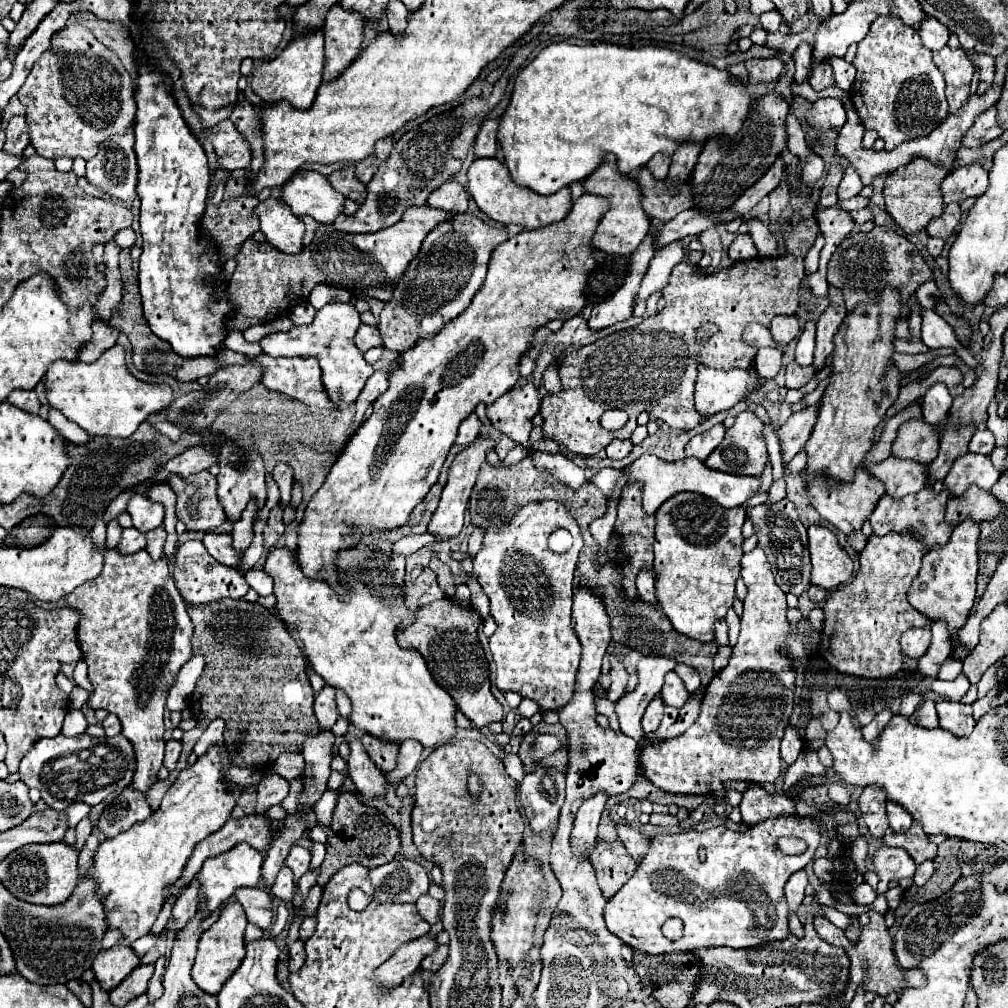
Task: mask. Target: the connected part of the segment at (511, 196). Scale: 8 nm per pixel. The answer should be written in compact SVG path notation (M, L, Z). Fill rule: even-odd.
M475 158L467 172L469 184L467 190L473 196L475 204L481 212L485 212L491 220L501 224L521 224L525 230L533 230L545 224L553 224L563 220L571 210L571 190L561 188L555 194L541 196L525 186L517 186L507 170L497 158Z

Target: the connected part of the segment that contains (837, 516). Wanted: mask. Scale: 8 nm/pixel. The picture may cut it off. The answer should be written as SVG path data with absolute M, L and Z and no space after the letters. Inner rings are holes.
M863 468L861 472L855 472L855 480L851 484L839 484L835 478L829 478L829 474L809 474L805 478L805 492L809 496L811 506L829 520L835 528L849 534L853 530L861 530L863 520L871 514L877 500L885 494L883 482L879 482L875 476L867 474Z

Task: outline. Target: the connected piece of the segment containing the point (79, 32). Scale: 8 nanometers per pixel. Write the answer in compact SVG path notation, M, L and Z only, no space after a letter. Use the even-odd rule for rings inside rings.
M77 24L65 26L65 30L59 30L53 36L49 50L45 50L45 54L41 54L41 58L35 62L17 96L27 108L31 144L35 146L39 156L49 160L55 160L59 156L91 160L97 154L97 146L101 142L105 142L113 134L123 134L135 120L133 82L127 70L113 50L103 46L87 28Z

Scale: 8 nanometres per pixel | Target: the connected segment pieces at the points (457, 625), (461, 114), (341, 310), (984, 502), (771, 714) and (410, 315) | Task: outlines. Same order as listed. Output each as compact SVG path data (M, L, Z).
M435 600L429 606L417 610L415 622L397 634L397 642L403 648L419 650L425 658L435 682L455 698L457 710L461 710L477 728L487 726L489 722L503 720L503 706L491 694L489 682L489 664L481 642L477 640L477 628L481 618L471 608L459 608L451 602Z
M511 68L505 70L505 74L493 84L493 92L485 100L481 100L481 98L467 100L447 112L431 116L421 126L415 126L413 130L405 132L395 142L393 154L389 158L385 158L385 162L381 162L381 168L367 184L367 198L361 204L361 208L357 210L357 214L353 214L353 216L341 214L335 220L335 230L347 232L347 234L383 230L383 228L399 222L405 208L425 206L429 194L433 190L437 190L439 184L451 180L461 170L463 160L467 158L469 150L473 148L473 142L477 138L481 122L503 98L509 76L511 76Z
M331 302L317 310L315 320L307 326L293 326L287 332L273 332L267 334L259 344L265 354L269 356L313 356L319 360L323 372L323 386L329 400L335 408L343 410L355 404L357 396L361 394L367 378L373 374L373 366L369 366L363 358L363 352L355 346L353 338L359 328L359 312L349 302Z
M969 486L959 498L949 498L945 508L945 522L959 524L965 518L983 522L995 518L999 512L1001 504L991 492L983 492L977 486Z
M761 548L743 554L741 576L749 592L743 600L745 608L741 616L739 640L733 646L729 664L721 672L717 672L717 676L705 688L699 718L681 736L649 742L639 750L641 774L649 778L649 782L653 782L653 786L657 786L663 792L711 796L713 792L723 790L725 782L731 780L749 780L755 784L765 784L765 782L777 782L781 774L779 744L783 738L783 730L789 724L789 716L793 710L793 696L795 696L793 692L795 666L789 662L785 652L785 632L787 632L785 592L777 586L771 568L767 564L765 552Z
M455 214L451 220L433 228L421 244L419 254L399 280L393 298L381 310L383 346L405 352L419 338L433 338L441 328L459 316L481 288L487 274L487 262L497 244L505 242L509 232L505 226L489 226L471 214Z

